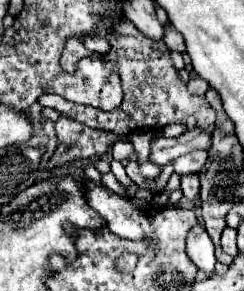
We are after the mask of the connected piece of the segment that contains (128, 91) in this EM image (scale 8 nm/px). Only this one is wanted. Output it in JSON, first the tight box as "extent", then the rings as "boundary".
{"extent":[38,19,216,135],"boundary":[[[120,19],[110,27],[108,43],[110,43],[110,49],[108,49],[106,57],[114,65],[118,65],[122,87],[124,87],[124,101],[116,111],[110,111],[110,113],[108,111],[88,111],[88,107],[80,107],[64,97],[56,97],[56,95],[42,95],[38,103],[42,107],[52,107],[72,119],[78,119],[80,123],[84,123],[92,129],[112,131],[116,135],[128,135],[132,131],[142,131],[142,129],[160,131],[168,123],[186,121],[188,117],[196,117],[198,105],[200,105],[200,121],[196,121],[196,125],[204,131],[214,129],[214,119],[216,119],[214,109],[210,107],[206,97],[188,93],[186,83],[178,77],[178,71],[170,59],[170,51],[164,41],[148,39],[144,33],[140,33],[134,27],[134,23],[128,23],[128,19]]]}

